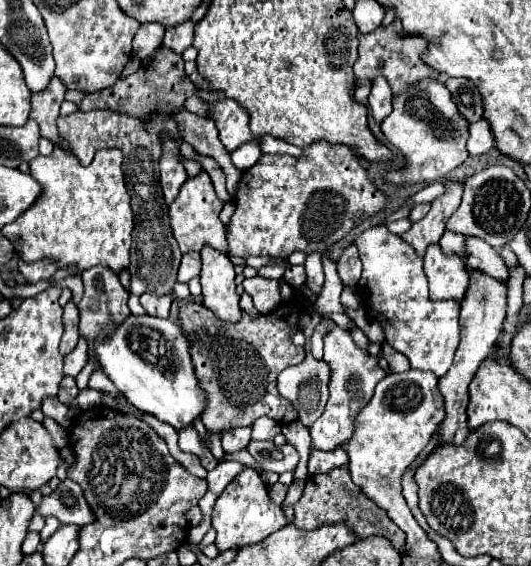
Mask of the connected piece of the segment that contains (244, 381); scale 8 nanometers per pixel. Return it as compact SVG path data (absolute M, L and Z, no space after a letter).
M297 301L293 305L281 305L277 311L269 313L269 315L261 315L257 319L251 319L247 313L243 313L243 319L233 325L233 323L223 323L221 319L217 319L201 303L185 303L181 307L179 323L183 325L185 335L187 335L189 343L191 343L191 357L193 357L193 365L195 365L195 373L197 373L199 385L209 395L207 409L205 409L205 413L201 417L201 421L203 421L207 431L223 433L223 431L233 429L233 427L247 427L255 419L259 419L263 415L275 419L281 425L291 423L291 421L297 419L295 407L287 399L283 399L279 395L279 391L277 391L277 375L285 367L297 365L297 363L301 363L305 359L303 347L297 347L291 341L291 335L295 331L299 331L299 317L301 317L301 313L303 313L303 305Z

